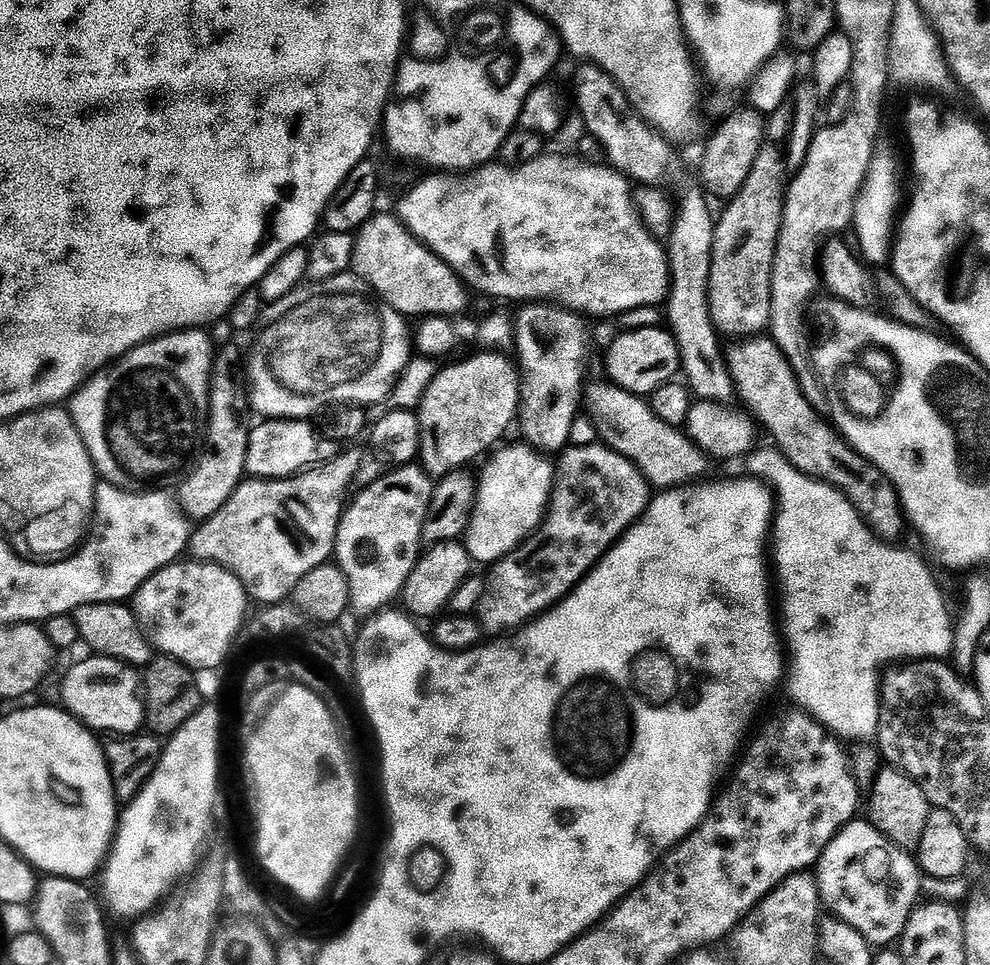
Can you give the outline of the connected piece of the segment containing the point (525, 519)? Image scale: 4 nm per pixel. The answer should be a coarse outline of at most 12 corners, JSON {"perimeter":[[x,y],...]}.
{"perimeter":[[501,447],[462,537],[497,564],[543,522],[553,461]]}

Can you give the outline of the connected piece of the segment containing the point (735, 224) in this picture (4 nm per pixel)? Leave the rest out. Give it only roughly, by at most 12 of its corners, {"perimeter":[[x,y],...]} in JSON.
{"perimeter":[[766,142],[713,230],[721,337],[769,331],[785,149]]}

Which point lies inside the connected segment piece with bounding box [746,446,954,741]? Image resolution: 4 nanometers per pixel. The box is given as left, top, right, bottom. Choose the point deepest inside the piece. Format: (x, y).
(853, 604)

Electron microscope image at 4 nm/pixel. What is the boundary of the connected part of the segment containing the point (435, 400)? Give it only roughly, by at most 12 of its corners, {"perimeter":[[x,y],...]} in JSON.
{"perimeter":[[499,351],[441,367],[420,400],[433,478],[467,469],[517,423]]}

